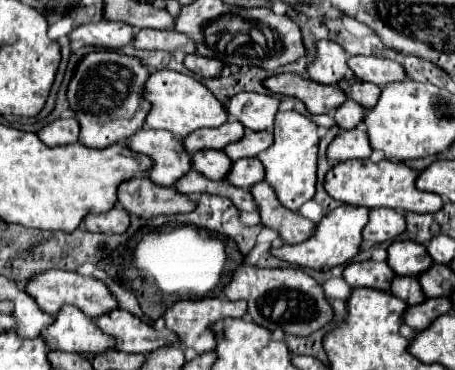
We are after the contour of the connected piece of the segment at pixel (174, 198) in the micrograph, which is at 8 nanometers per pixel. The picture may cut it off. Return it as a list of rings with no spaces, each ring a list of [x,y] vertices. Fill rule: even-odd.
[[[133,177],[119,187],[119,203],[137,217],[151,219],[157,215],[191,213],[195,201],[175,191],[175,187],[155,185],[149,177]]]

